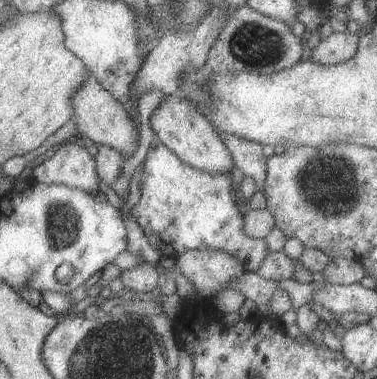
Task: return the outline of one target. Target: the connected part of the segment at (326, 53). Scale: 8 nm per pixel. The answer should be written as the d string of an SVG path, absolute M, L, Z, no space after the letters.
M334 32L311 50L311 61L319 65L345 63L357 51L358 45L359 32Z

